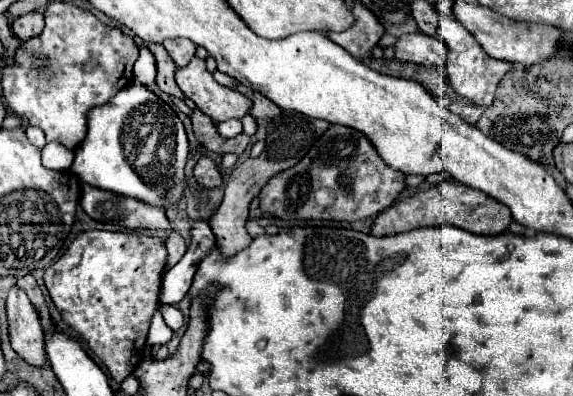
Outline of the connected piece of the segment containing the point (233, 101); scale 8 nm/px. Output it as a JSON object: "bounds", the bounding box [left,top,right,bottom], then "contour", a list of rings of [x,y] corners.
{"bounds":[175,57,251,123],"contour":[[[193,57],[187,67],[177,69],[175,79],[185,97],[213,121],[221,123],[233,117],[243,119],[251,109],[251,101],[245,95],[219,85],[207,71],[205,61],[199,57]]]}

